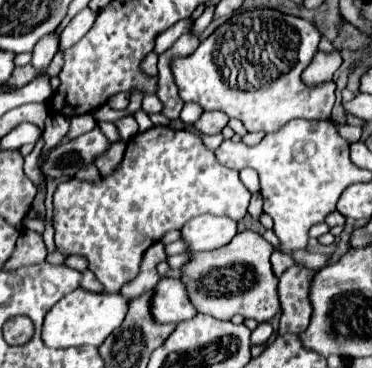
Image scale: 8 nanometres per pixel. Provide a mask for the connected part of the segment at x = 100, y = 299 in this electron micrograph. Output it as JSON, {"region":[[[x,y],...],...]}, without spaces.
{"region":[[[82,288],[66,294],[46,314],[42,340],[48,348],[70,348],[70,346],[102,346],[102,342],[118,328],[126,316],[128,302],[120,294],[92,294]]]}

